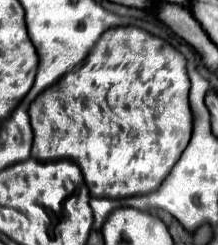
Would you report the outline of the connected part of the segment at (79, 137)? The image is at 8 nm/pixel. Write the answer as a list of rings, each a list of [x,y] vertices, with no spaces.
[[[115,27],[103,33],[103,37],[97,41],[93,51],[71,71],[67,71],[53,87],[45,89],[29,107],[31,127],[33,127],[33,151],[31,157],[37,161],[57,161],[57,159],[71,159],[81,167],[81,173],[85,177],[85,183],[89,187],[89,193],[93,197],[109,197],[109,199],[123,199],[123,197],[135,197],[155,191],[163,179],[169,175],[173,165],[179,161],[181,153],[189,145],[191,131],[193,131],[193,115],[189,109],[189,77],[185,71],[185,57],[181,51],[177,51],[173,45],[163,41],[161,37],[155,37],[139,27]]]

